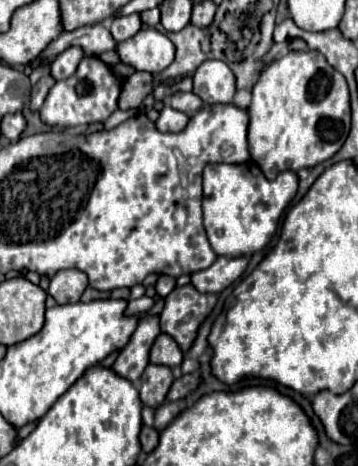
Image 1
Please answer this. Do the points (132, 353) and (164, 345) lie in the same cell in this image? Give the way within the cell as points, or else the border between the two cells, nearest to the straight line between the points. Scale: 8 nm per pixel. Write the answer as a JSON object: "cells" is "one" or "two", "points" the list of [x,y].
{"cells":"two","points":[[150,363],[151,348],[153,347],[153,344],[155,343],[157,336],[159,336],[159,334],[162,333]]}

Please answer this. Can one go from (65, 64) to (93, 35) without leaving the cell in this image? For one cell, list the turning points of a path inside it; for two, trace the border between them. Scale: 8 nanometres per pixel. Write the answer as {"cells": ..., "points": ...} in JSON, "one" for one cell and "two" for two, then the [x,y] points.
{"cells":"two","points":[[50,67],[59,54],[72,47],[83,48],[86,57]]}

